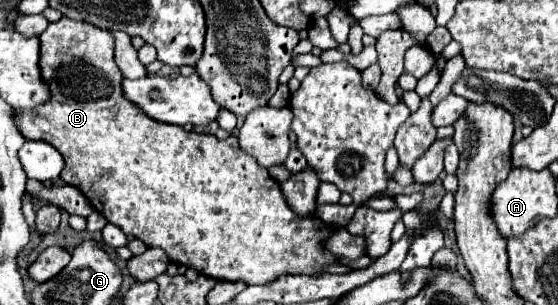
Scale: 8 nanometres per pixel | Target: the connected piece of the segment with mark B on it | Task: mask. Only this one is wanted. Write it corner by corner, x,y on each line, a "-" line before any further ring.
62,17
56,23
50,23
48,29
40,35
40,69
42,69
44,81
48,81
48,85
52,89
52,99
46,105
40,105
36,109
26,109
26,111
18,109
16,111
16,121
20,125
22,135
26,139
42,139
42,141
52,143
62,153
64,163
66,163
60,177
68,185
78,187
86,195
86,199
92,203
92,207
98,213
102,213
110,223
118,225
128,237
136,237
140,241
144,241
148,247
164,249
172,263
194,267
198,273
204,273
206,277
212,277
212,279
218,279
218,281
246,281
248,285
266,285
268,281
276,281
276,277
282,277
282,275
288,275
288,273
322,275
322,273
326,273
326,267
340,263
338,257
332,255
324,247
324,243
332,237
336,227
320,221
320,217
316,217
316,215
300,217
298,213
294,213
290,209
290,205
284,201
284,195
280,191
278,181
274,181
270,177
268,169
260,167
254,157
250,157
248,153
244,153
240,149
238,139
234,135
220,141
214,135
200,135
200,133
194,133
194,131
184,131
178,125
164,125
164,123
152,121
136,105
132,105
130,101
124,99
122,83
120,83
122,73
114,63
114,49
112,49
112,33
110,31
96,29
96,27
92,27
84,21
72,21
68,17

